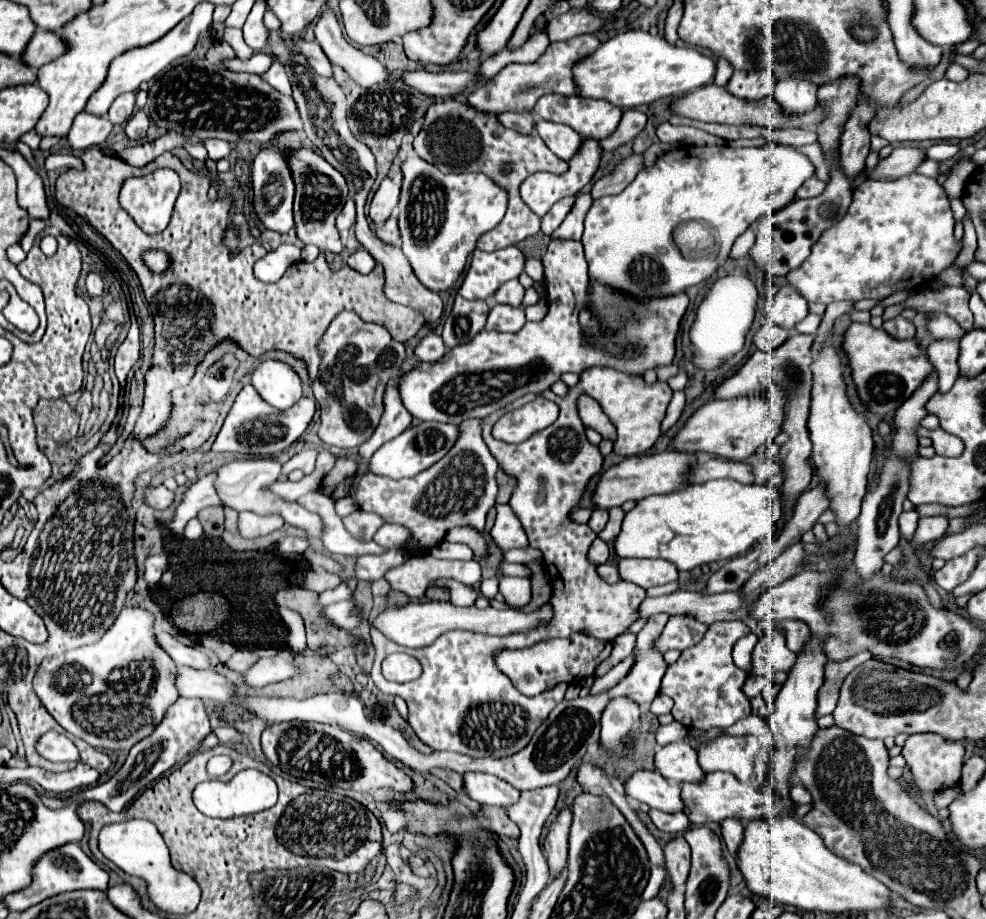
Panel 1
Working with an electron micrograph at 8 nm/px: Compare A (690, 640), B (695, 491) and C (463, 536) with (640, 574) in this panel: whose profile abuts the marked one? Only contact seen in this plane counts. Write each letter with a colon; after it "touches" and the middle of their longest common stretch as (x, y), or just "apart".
A: apart
B: touches (654, 558)
C: apart

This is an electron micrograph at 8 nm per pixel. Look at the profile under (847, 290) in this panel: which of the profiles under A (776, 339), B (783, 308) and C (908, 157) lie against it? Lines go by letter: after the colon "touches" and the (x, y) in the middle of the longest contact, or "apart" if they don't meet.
A: apart
B: touches (798, 292)
C: touches (889, 180)

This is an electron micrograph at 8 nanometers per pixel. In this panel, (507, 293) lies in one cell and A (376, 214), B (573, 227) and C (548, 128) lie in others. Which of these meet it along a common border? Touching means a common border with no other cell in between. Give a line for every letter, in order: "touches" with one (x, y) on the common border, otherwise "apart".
A: apart
B: apart
C: apart

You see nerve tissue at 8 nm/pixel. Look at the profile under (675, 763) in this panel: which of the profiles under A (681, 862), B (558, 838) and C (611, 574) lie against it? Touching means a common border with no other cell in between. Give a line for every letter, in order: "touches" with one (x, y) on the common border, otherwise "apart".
A: apart
B: apart
C: apart

